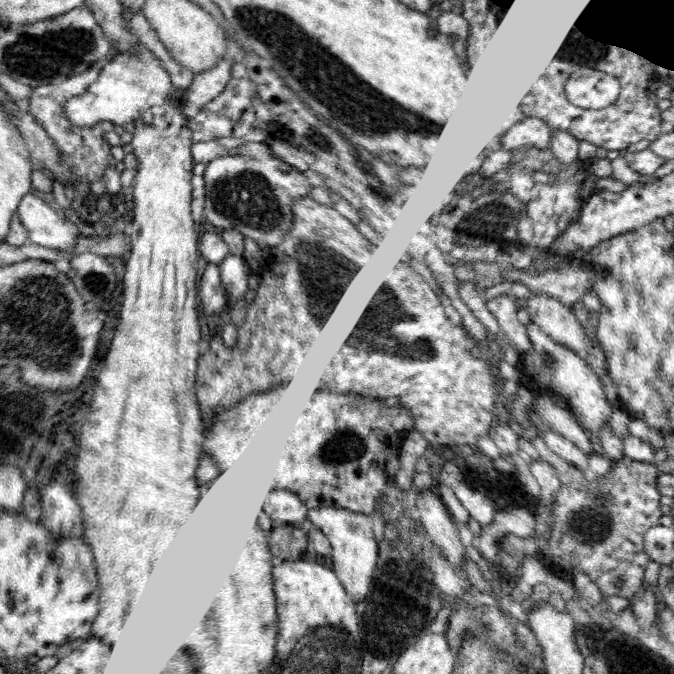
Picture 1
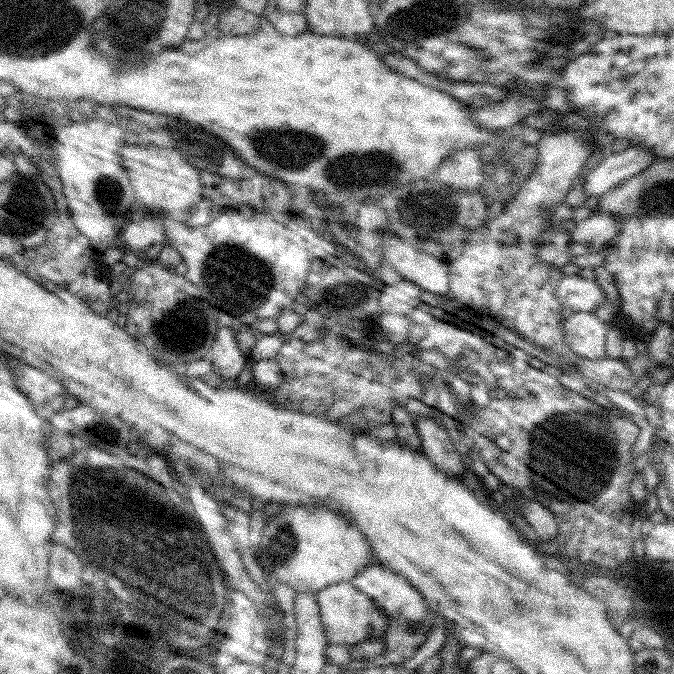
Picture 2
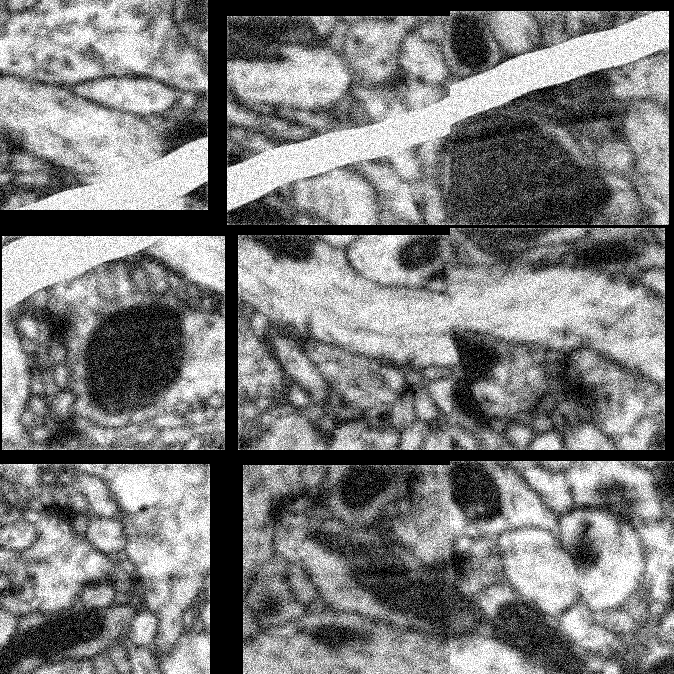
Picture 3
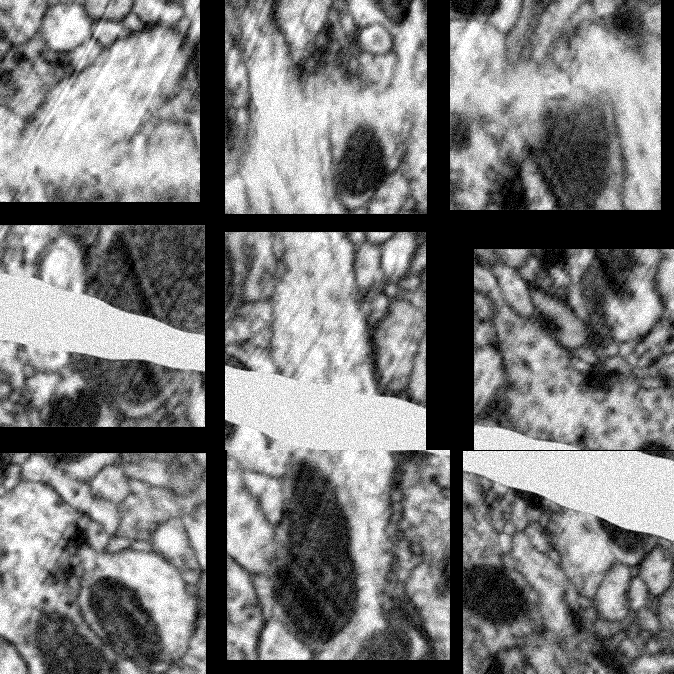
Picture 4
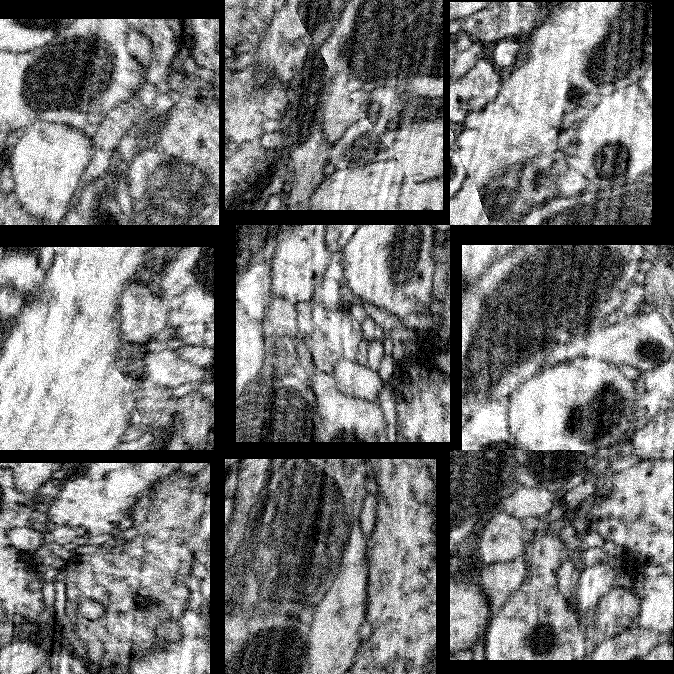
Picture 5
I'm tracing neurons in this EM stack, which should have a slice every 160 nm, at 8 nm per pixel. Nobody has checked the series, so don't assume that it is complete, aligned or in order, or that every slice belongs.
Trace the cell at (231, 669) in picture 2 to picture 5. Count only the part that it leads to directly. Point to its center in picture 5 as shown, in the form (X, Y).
(349, 379)

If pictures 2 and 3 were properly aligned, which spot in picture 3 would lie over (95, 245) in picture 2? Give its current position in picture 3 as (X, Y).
(592, 441)

